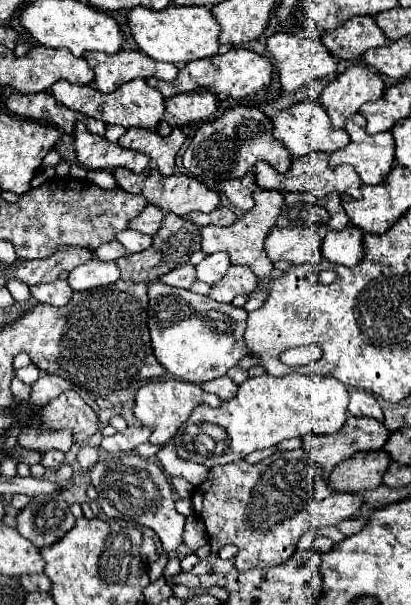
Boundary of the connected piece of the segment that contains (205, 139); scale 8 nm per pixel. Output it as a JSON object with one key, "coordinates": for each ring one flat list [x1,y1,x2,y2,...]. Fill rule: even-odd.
{"coordinates":[[234,107,222,113,216,121,202,123,184,153,184,169,204,183,240,179,256,161,266,161,282,173,286,173,292,165,292,155,282,149,272,135,272,121,256,107]]}

